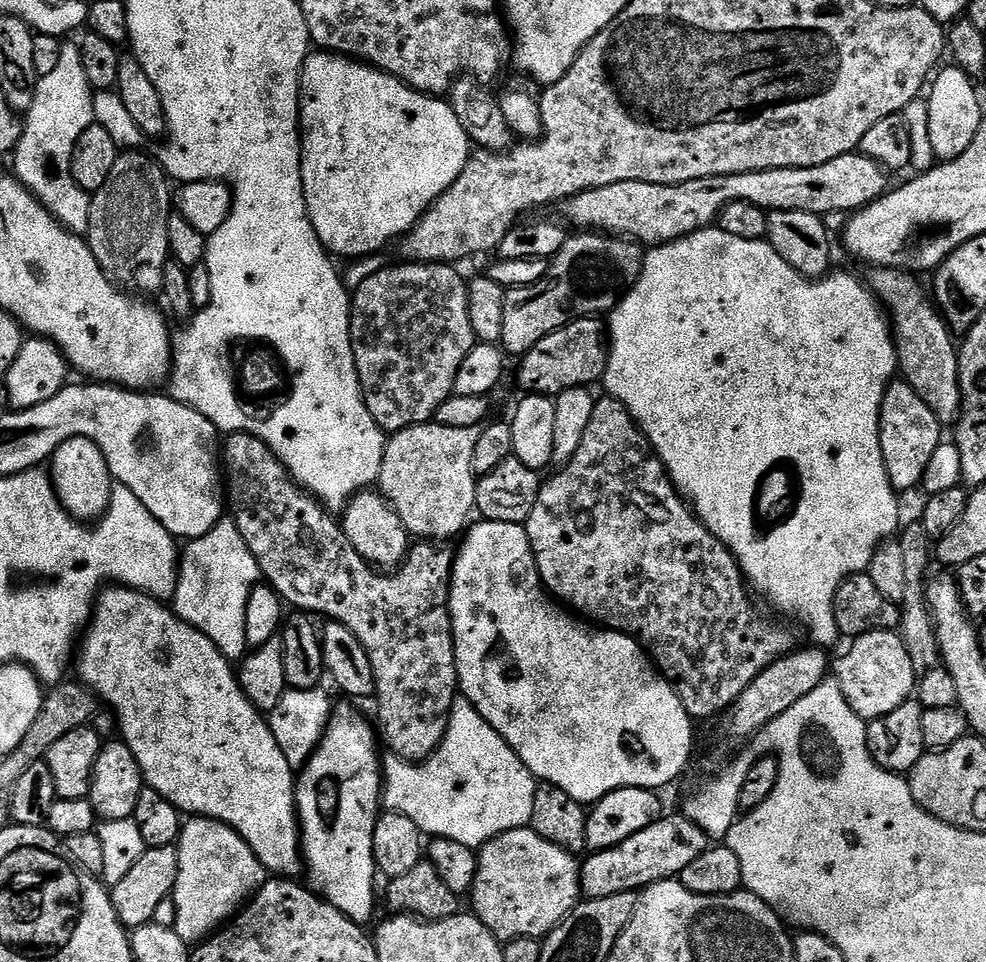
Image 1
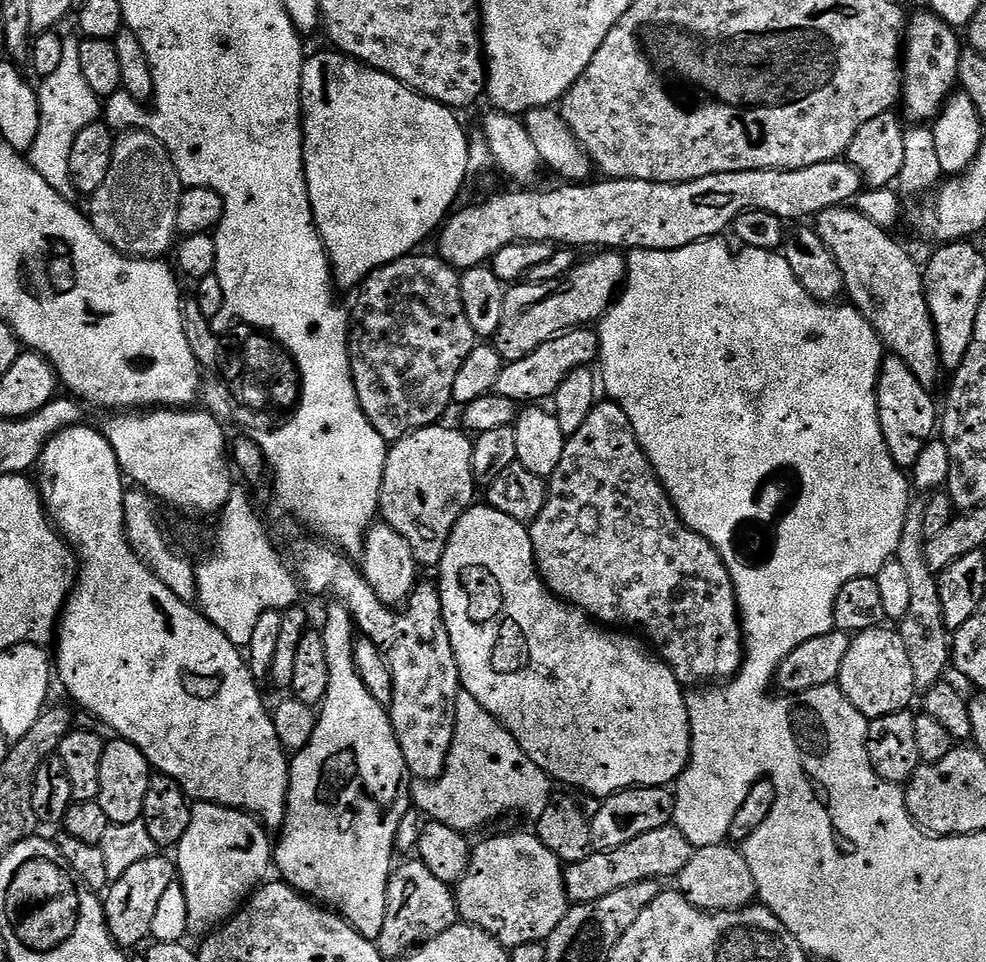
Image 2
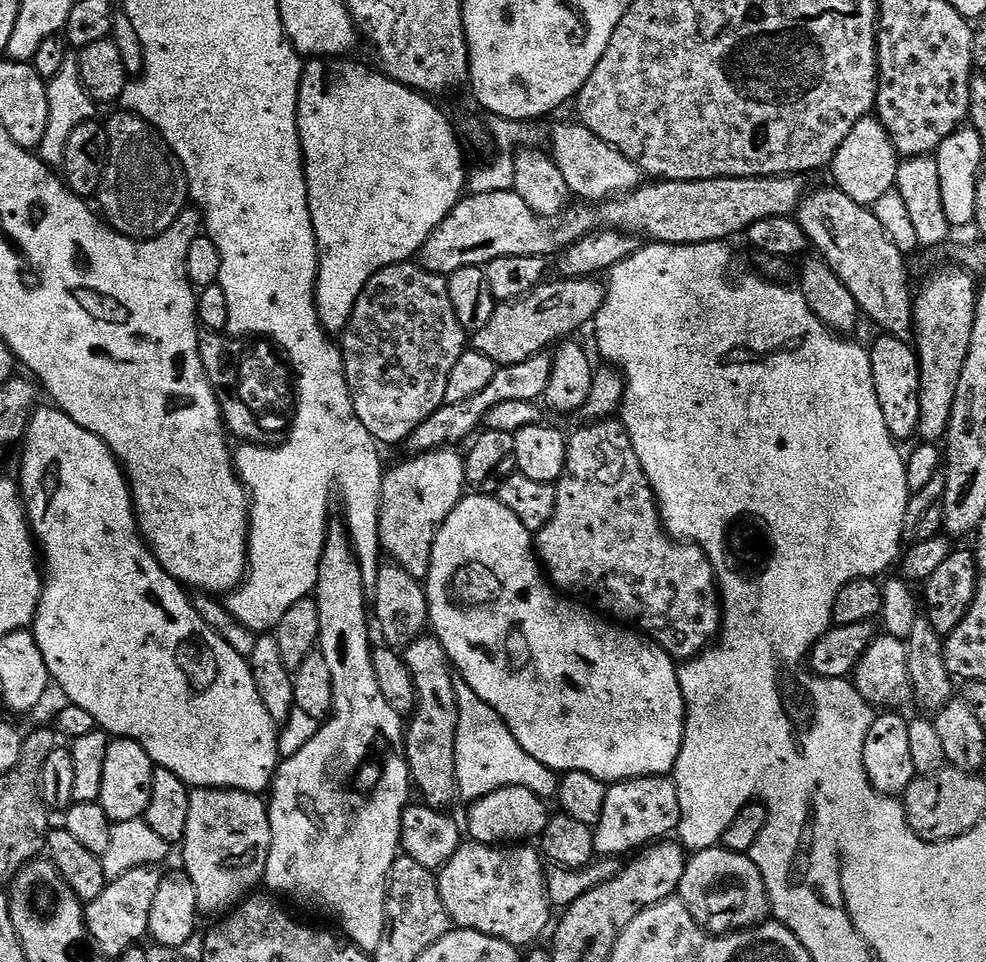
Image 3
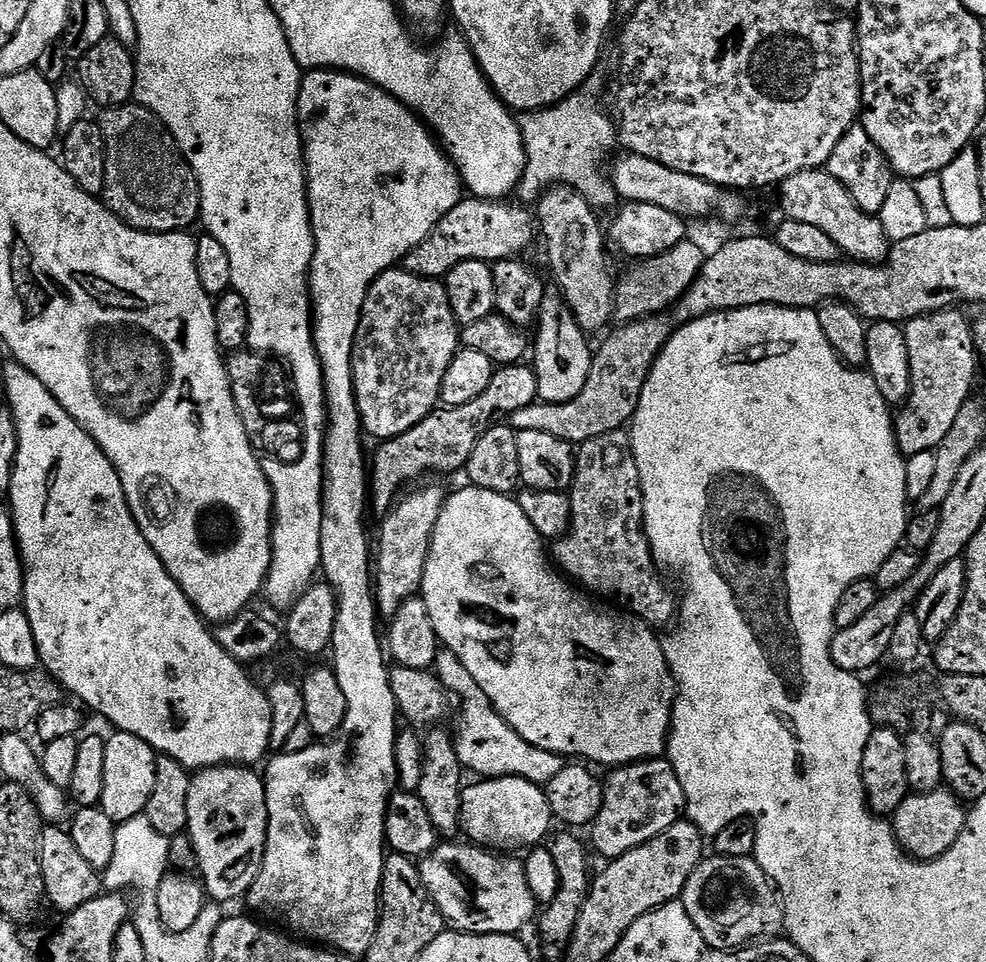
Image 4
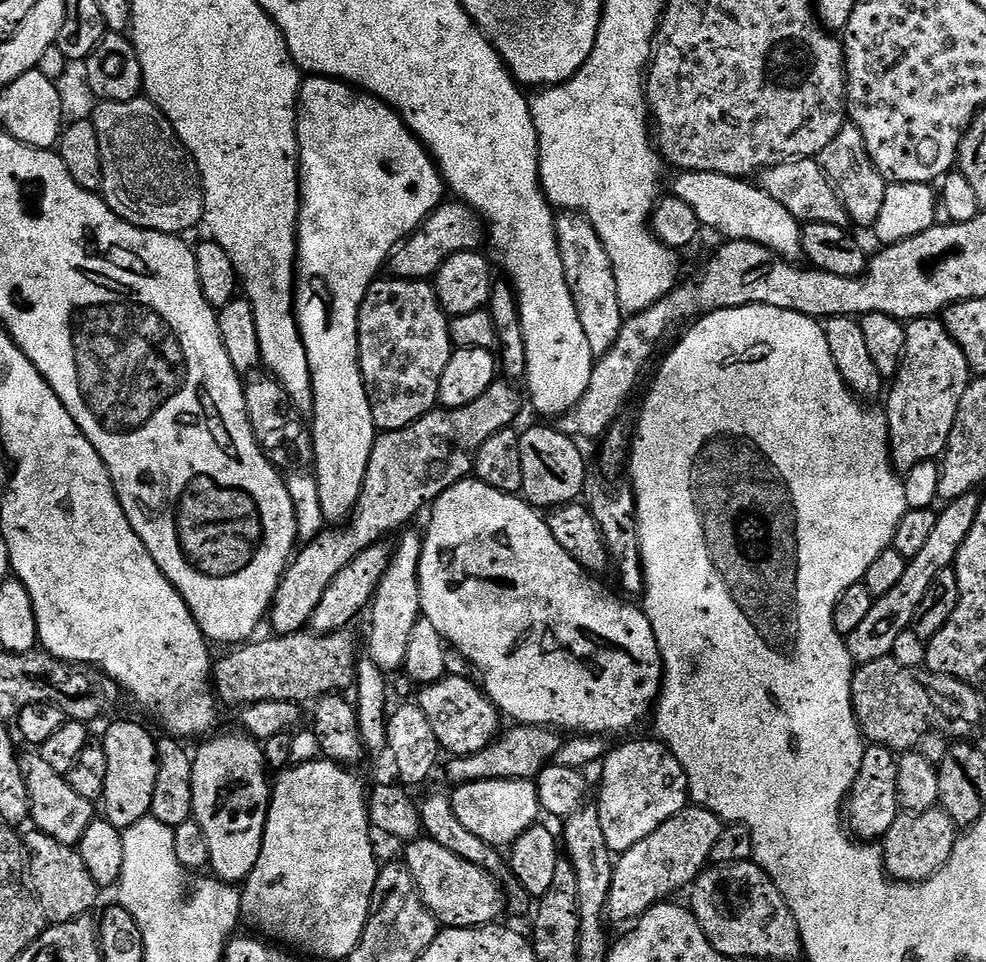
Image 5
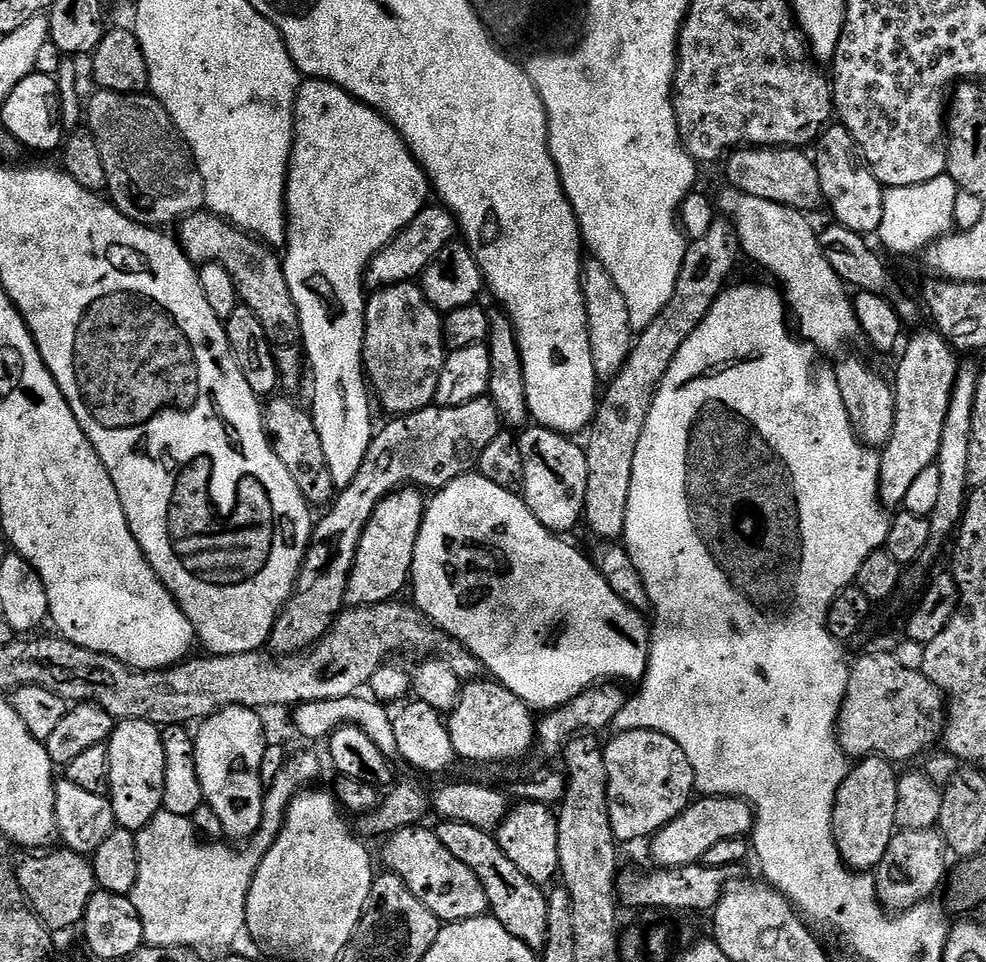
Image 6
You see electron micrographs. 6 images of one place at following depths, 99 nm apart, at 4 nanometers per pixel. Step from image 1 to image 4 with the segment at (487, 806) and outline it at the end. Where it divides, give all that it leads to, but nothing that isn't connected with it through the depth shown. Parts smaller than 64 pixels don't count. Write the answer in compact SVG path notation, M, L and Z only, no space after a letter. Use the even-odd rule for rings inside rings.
M441 647L436 653L434 671L445 688L460 695L460 733L455 733L456 753L460 759L460 767L469 773L477 772L480 778L497 776L517 776L530 782L545 786L566 765L565 757L554 754L550 750L542 750L538 746L530 746L526 738L522 738L500 717L492 703L482 694L482 686L474 682L470 670L462 666L458 654Z

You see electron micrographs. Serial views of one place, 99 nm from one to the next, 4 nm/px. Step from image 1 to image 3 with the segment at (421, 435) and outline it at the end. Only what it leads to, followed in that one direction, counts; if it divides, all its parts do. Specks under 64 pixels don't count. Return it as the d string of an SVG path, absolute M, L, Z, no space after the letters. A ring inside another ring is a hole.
M445 446L434 452L422 452L413 455L412 460L404 460L401 464L389 467L384 474L382 494L380 495L380 547L390 555L391 563L402 566L406 574L410 574L418 581L428 579L428 571L432 565L432 551L438 530L450 518L454 506L466 495L466 481L464 479L464 456L459 451Z

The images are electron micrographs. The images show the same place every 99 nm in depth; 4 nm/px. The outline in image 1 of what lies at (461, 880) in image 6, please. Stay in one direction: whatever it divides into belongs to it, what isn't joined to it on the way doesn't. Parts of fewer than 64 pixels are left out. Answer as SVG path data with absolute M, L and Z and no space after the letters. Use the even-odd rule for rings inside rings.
M531 826L519 828L518 830L510 830L498 838L494 838L489 844L486 844L483 848L479 849L478 874L476 875L474 886L470 893L470 901L472 900L471 911L496 935L496 939L501 942L517 940L518 938L530 938L531 936L537 938L547 937L548 933L555 930L558 925L576 909L576 905L581 903L580 866L581 861L577 859L573 853L562 850L562 846L554 846L554 842L546 842L546 838L539 836Z

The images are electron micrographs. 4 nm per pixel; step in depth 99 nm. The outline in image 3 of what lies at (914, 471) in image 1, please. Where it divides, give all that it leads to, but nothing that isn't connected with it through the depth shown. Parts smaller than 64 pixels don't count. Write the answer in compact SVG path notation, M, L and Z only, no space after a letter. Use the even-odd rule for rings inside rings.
M887 334L877 335L877 340L870 344L870 370L874 374L874 394L878 394L878 406L882 406L882 419L886 422L886 430L890 430L893 440L903 442L911 436L915 437L920 430L920 359L916 356L915 347L907 339Z

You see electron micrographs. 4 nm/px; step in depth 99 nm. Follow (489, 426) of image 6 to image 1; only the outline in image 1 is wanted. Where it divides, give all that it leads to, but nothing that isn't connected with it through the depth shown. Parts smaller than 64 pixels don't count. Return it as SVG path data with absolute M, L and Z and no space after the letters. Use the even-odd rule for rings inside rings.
M581 318L559 328L554 334L542 338L519 361L520 369L516 376L528 394L551 396L553 398L571 388L588 388L592 384L599 385L606 374L606 366L610 359L608 350L610 336L596 318Z

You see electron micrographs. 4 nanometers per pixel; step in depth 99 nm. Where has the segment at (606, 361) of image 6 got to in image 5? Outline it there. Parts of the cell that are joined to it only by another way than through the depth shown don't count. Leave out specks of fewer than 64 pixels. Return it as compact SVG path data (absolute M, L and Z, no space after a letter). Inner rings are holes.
M561 211L556 218L556 233L558 250L562 254L562 270L578 310L578 322L582 322L582 331L586 334L586 342L590 342L593 357L602 357L612 349L614 342L618 342L618 330L622 330L626 319L618 302L618 282L614 282L614 266L610 266L610 254L606 254L606 246L602 246L602 238L598 238L594 226L590 226L590 222L578 212Z

